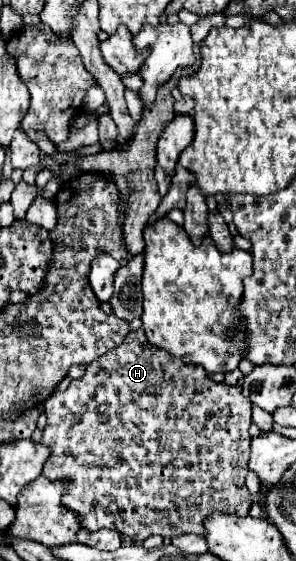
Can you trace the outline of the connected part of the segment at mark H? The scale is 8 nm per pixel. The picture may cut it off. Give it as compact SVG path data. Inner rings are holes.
M142 329L130 331L130 335L124 339L124 343L120 343L118 347L108 351L108 355L102 355L100 359L96 359L96 363L90 363L86 367L86 373L82 379L72 381L66 391L56 391L44 401L44 413L48 417L48 423L42 433L42 445L50 447L50 451L52 451L44 465L44 475L54 481L58 481L58 479L70 481L70 487L64 493L64 505L74 509L80 515L82 527L86 527L88 531L114 529L114 531L122 533L128 541L136 543L136 541L144 541L150 535L162 535L162 537L174 537L174 535L182 535L182 533L202 535L204 533L202 521L208 515L212 515L214 511L234 513L240 517L248 515L252 497L246 489L244 475L248 471L248 455L250 455L248 427L252 423L252 417L250 417L252 403L246 397L242 397L240 387L230 387L226 383L214 383L206 375L206 371L200 371L196 365L186 365L182 361L178 365L178 361L180 359L172 359L172 355L168 355L166 351L160 351L160 347L152 347L146 341Z

